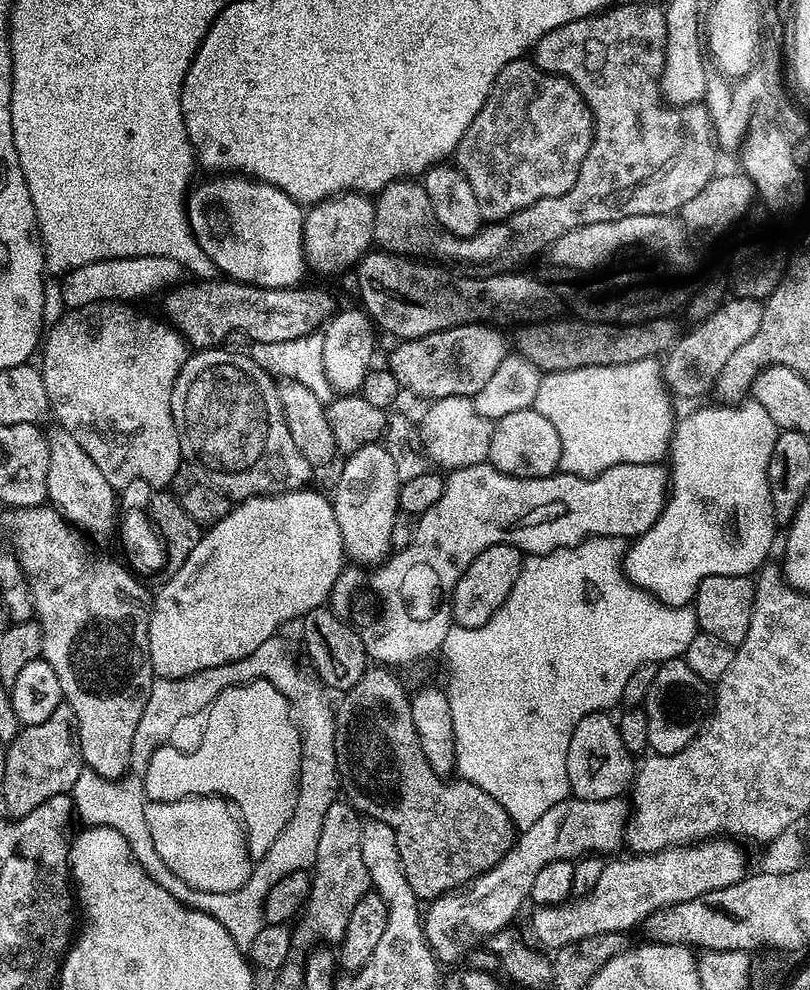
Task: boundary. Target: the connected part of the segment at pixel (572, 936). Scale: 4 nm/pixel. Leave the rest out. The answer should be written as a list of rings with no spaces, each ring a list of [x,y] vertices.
[[[713,838],[701,840],[698,844],[684,844],[681,848],[663,848],[660,852],[632,854],[629,860],[616,860],[605,863],[602,876],[598,878],[598,886],[587,889],[580,901],[567,904],[553,904],[551,908],[537,907],[532,916],[532,936],[539,947],[544,950],[555,950],[575,940],[590,938],[599,932],[627,933],[628,928],[643,925],[650,914],[659,908],[669,908],[672,904],[681,904],[707,897],[707,892],[719,894],[726,886],[734,886],[734,882],[743,880],[744,852],[737,841],[732,838]]]

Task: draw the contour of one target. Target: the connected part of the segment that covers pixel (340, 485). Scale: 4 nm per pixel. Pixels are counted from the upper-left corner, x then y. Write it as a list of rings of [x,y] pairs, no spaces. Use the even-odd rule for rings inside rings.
[[[377,442],[370,446],[362,446],[362,450],[354,450],[343,461],[344,469],[336,480],[336,489],[330,492],[334,516],[338,518],[338,530],[342,534],[342,546],[345,557],[356,566],[375,566],[388,559],[393,551],[390,533],[394,527],[394,518],[400,511],[398,494],[402,481],[395,468],[394,458],[383,443]]]

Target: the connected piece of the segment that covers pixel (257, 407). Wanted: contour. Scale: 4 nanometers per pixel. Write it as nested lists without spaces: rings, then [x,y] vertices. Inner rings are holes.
[[[223,347],[206,348],[196,350],[188,357],[188,361],[182,366],[182,370],[178,374],[178,378],[172,387],[172,397],[170,398],[170,406],[172,407],[172,417],[174,418],[174,426],[180,435],[180,455],[187,463],[196,464],[206,473],[214,487],[225,492],[233,501],[239,502],[248,500],[252,496],[277,496],[279,492],[296,492],[299,488],[307,488],[313,482],[312,472],[314,465],[306,462],[306,458],[302,458],[302,450],[298,450],[298,446],[294,446],[294,438],[290,438],[290,426],[286,426],[286,418],[282,410],[282,402],[280,401],[280,389],[274,377],[262,368],[256,365],[248,354],[240,352],[224,352]]]

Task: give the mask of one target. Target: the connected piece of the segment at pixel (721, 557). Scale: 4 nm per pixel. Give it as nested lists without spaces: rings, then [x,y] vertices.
[[[745,398],[735,404],[716,402],[713,408],[700,408],[697,412],[692,412],[684,421],[675,425],[672,433],[670,445],[670,491],[668,501],[664,504],[662,514],[650,530],[646,530],[640,536],[635,537],[627,545],[624,553],[624,563],[622,571],[627,576],[628,581],[635,584],[642,591],[650,593],[656,600],[661,600],[666,606],[671,608],[687,608],[696,599],[696,591],[702,582],[702,578],[710,578],[718,574],[734,574],[735,576],[752,576],[757,570],[764,567],[768,556],[772,552],[772,543],[776,540],[776,515],[774,506],[770,498],[770,482],[768,481],[768,467],[770,466],[770,454],[774,450],[774,442],[778,435],[778,429],[774,418],[766,414],[766,409],[758,401]]]

